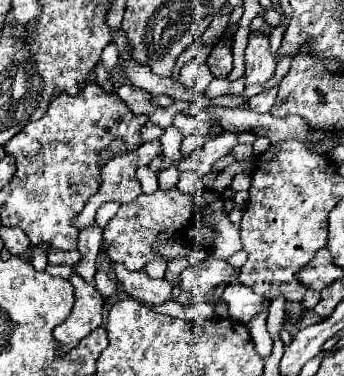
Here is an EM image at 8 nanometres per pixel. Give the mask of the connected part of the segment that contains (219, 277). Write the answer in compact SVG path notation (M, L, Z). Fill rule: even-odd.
M207 257L199 261L197 265L187 267L179 275L179 287L183 291L191 291L193 295L209 295L215 291L217 285L229 281L237 273L235 267L231 267L227 261L217 259L217 257Z

